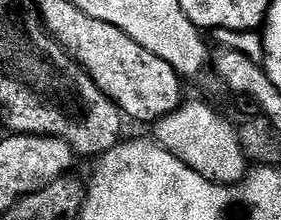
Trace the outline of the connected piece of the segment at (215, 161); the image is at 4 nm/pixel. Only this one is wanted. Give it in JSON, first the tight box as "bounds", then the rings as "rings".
{"bounds":[155,100,247,185],"rings":[[[186,100],[171,115],[156,122],[155,140],[175,159],[187,163],[191,171],[217,185],[239,185],[245,179],[247,162],[237,138],[237,129],[221,113],[216,113],[205,101]]]}

